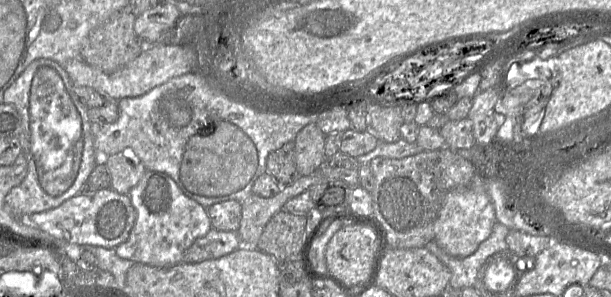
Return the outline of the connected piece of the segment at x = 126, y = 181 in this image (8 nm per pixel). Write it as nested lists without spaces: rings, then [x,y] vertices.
[[[131,149],[109,155],[106,166],[111,174],[111,189],[120,194],[128,194],[147,171]]]

